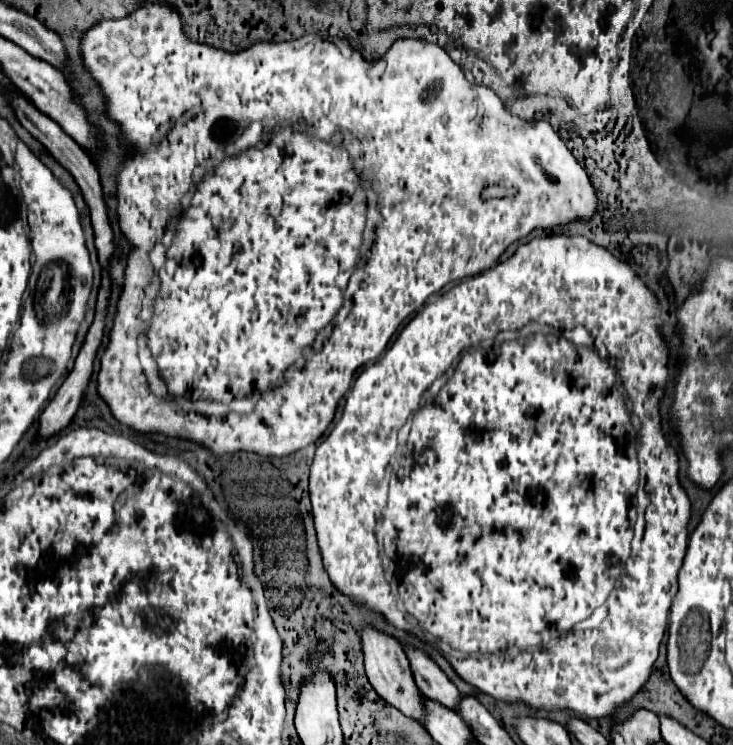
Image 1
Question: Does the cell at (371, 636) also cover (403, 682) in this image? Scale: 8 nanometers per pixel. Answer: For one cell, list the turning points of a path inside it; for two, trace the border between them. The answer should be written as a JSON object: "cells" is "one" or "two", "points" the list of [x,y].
{"cells":"one","points":[[390,665]]}

